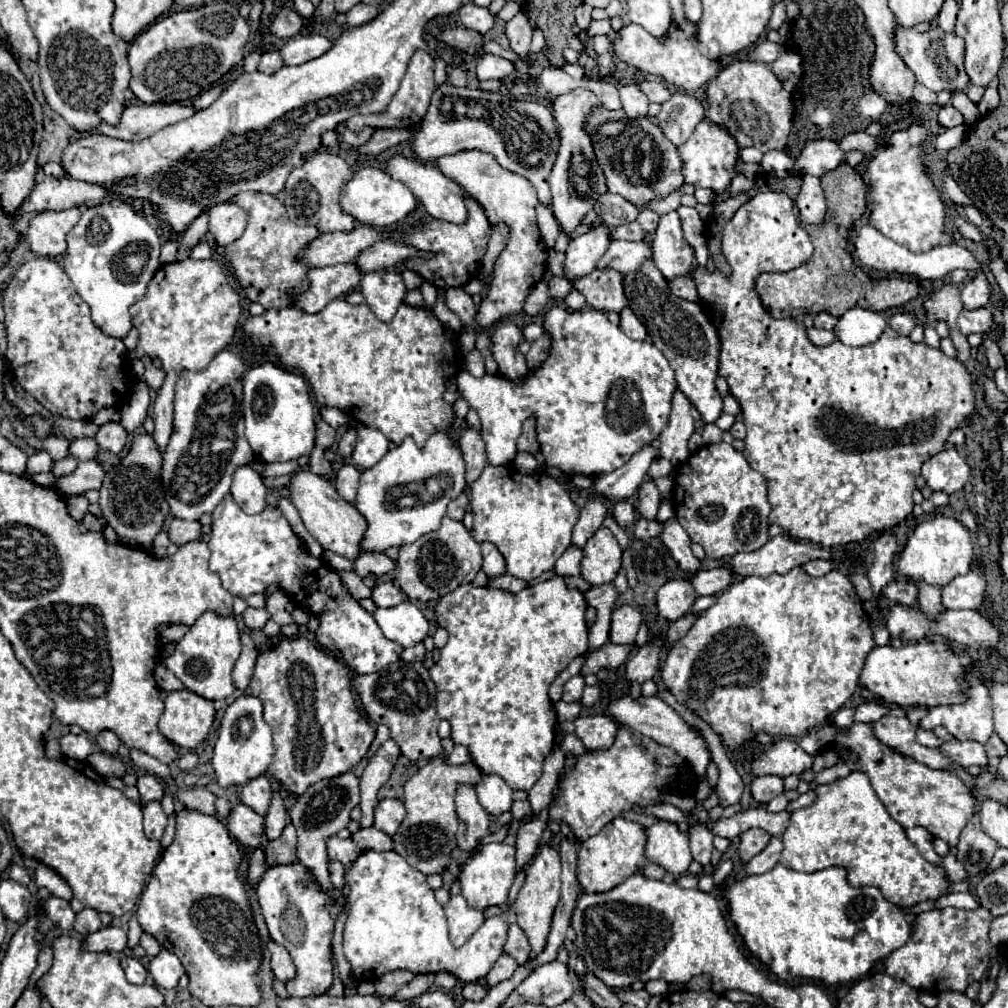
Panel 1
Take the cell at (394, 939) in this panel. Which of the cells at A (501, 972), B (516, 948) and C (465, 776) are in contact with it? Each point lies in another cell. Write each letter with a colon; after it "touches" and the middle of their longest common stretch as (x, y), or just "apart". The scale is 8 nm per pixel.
A: touches (493, 965)
B: touches (505, 937)
C: touches (409, 864)

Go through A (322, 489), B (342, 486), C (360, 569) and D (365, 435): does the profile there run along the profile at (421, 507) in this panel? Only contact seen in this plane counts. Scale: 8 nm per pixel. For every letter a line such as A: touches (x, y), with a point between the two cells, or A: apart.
A: touches (364, 523)
B: touches (356, 486)
C: touches (372, 552)
D: touches (379, 461)

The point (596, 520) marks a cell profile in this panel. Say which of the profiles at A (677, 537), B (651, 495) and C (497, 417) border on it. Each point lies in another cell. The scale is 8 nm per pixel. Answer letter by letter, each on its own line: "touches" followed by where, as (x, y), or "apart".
A: apart
B: apart
C: apart

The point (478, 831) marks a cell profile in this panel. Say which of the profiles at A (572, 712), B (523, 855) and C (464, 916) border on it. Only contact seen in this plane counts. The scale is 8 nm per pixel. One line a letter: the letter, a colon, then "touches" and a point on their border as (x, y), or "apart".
A: apart
B: apart
C: apart

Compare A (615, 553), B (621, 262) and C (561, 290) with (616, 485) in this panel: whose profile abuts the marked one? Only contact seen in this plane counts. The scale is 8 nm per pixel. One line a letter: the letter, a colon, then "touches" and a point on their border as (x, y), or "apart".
A: apart
B: apart
C: apart

